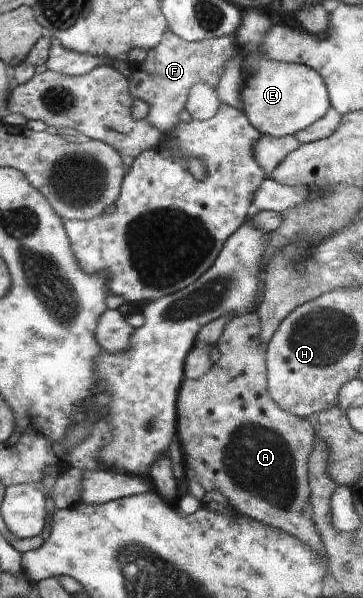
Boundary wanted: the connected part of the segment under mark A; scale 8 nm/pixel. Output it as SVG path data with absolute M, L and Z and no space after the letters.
M257 312L230 317L215 345L221 353L218 361L202 377L184 381L178 405L177 433L183 461L206 492L223 493L238 513L270 528L278 528L303 542L313 553L313 559L323 566L325 581L330 576L334 578L334 574L329 568L329 555L313 517L308 473L310 455L317 443L315 429L304 417L282 409L269 394L267 346L261 340L261 333L262 322Z

